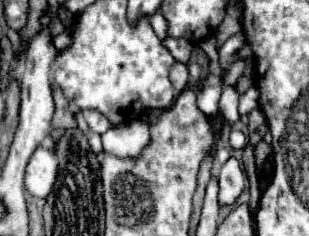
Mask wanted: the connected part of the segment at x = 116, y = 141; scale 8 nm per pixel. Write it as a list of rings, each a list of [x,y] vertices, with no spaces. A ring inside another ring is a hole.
[[[143,120],[117,124],[111,126],[101,138],[103,152],[115,154],[119,158],[137,158],[141,150],[149,144],[149,124]]]

